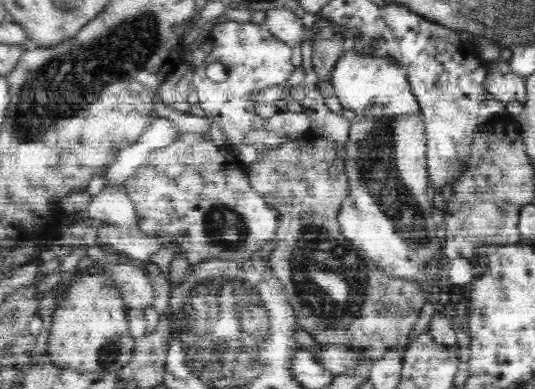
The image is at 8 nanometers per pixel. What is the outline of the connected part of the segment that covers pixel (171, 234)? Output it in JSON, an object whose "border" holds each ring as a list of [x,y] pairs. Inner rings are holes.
{"border":[[[180,132],[172,144],[150,152],[148,163],[141,165],[124,184],[126,194],[133,203],[135,222],[140,232],[149,238],[153,238],[152,234],[158,234],[168,242],[180,242],[180,250],[188,254],[188,260],[194,266],[216,258],[242,266],[254,256],[256,250],[274,239],[280,226],[279,213],[252,188],[245,170],[228,164],[226,160],[220,162],[226,154],[228,152],[224,148],[214,146],[208,134]]]}

